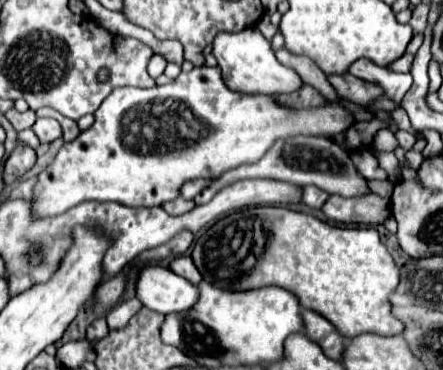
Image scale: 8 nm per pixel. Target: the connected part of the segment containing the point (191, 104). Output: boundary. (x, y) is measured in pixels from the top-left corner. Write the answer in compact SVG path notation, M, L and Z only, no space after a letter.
M194 67L190 73L180 73L172 83L166 83L166 85L156 85L152 89L136 89L136 87L120 87L120 89L114 89L110 93L108 99L102 101L102 105L98 107L98 111L94 113L96 121L92 127L88 127L86 131L82 131L74 141L68 141L60 147L58 155L54 157L54 161L38 175L38 181L32 189L32 215L34 219L42 219L42 217L54 217L58 213L64 213L84 201L114 201L114 203L122 203L126 207L160 207L164 205L166 201L172 201L172 199L178 199L180 197L180 187L182 183L190 181L190 179L200 179L200 177L214 177L218 179L224 171L228 169L234 169L242 163L254 163L258 161L278 139L288 139L290 135L312 135L312 137L336 137L338 133L344 133L346 129L350 129L354 125L354 115L342 107L340 103L324 103L322 107L310 107L310 109L290 109L290 107L282 107L278 101L274 101L272 97L266 97L266 95L244 95L244 93L238 93L238 91L232 91L224 85L222 81L222 73L220 73L220 67Z

